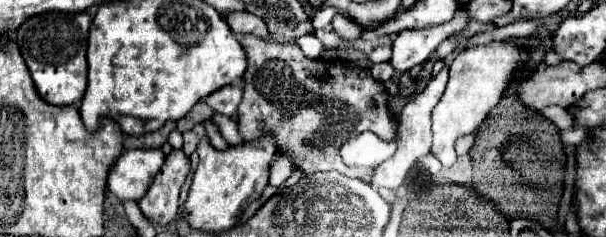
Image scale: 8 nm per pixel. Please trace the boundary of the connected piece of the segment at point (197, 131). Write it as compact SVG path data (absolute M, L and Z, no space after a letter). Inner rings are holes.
M196 125L192 131L188 131L188 133L184 133L184 147L182 147L182 151L186 153L186 155L192 155L194 151L196 151L196 145L198 145L198 141L204 137L204 127L202 125Z

